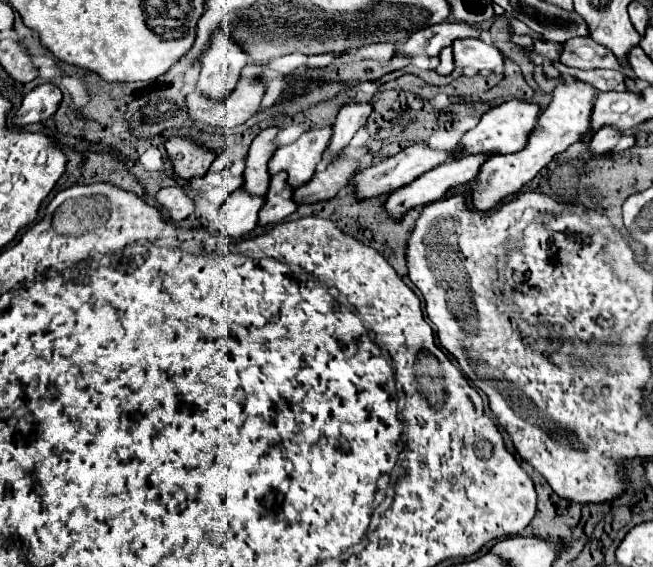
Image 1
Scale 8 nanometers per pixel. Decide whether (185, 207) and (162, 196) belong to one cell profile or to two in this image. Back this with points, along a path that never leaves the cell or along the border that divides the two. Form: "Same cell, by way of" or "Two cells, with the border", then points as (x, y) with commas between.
Same cell, by way of (174, 206)

